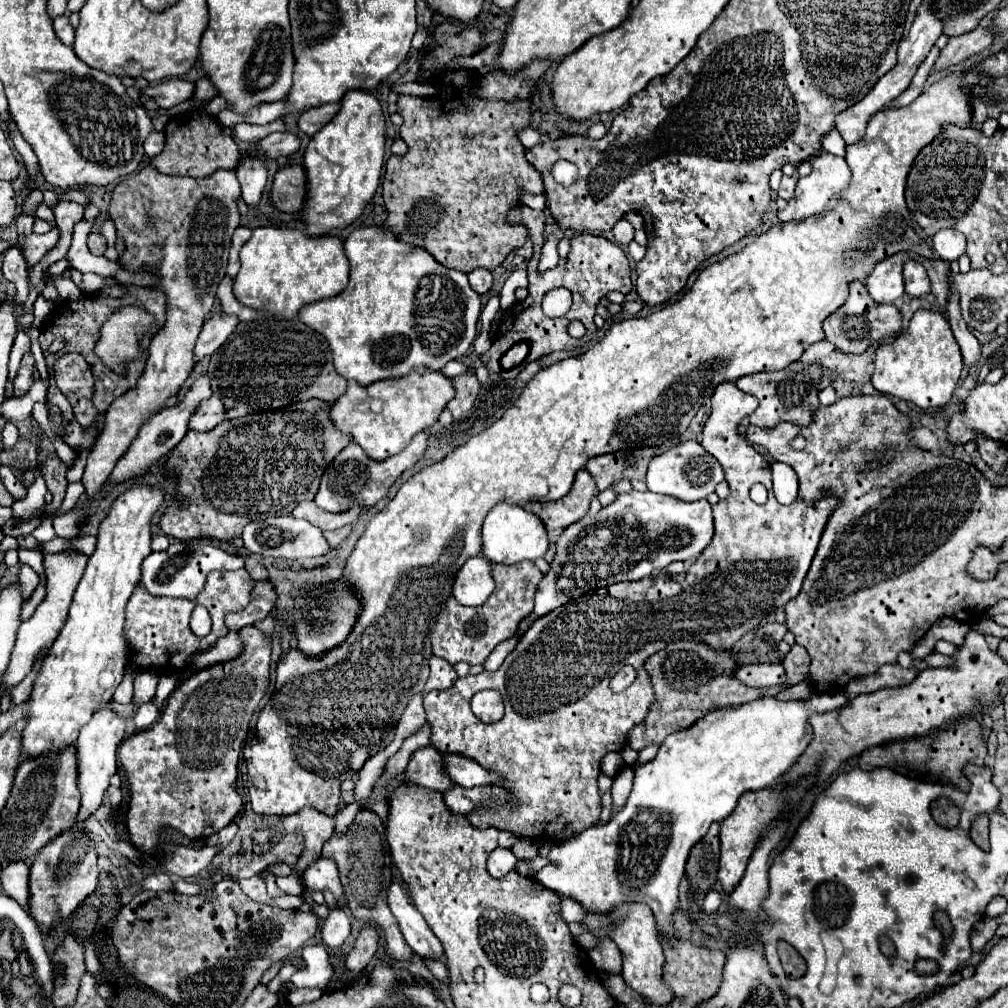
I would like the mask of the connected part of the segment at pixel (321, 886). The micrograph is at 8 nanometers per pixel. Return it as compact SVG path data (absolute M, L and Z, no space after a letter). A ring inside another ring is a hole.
M320 858L314 864L310 864L302 874L302 880L310 890L320 890L320 892L330 890L336 898L344 893L336 864L332 864L332 860L326 860L326 858Z

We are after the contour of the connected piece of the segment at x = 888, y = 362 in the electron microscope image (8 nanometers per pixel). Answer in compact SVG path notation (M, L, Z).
M918 310L910 320L910 328L896 336L894 342L882 344L876 350L872 386L878 392L912 402L918 408L946 406L962 372L960 346L954 340L948 320L934 310Z

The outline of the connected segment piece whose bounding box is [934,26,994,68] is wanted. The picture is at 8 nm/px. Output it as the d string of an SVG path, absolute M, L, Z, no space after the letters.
M980 26L976 30L972 30L972 32L968 32L968 34L950 38L948 46L940 52L934 68L960 64L962 60L970 58L972 54L978 54L984 48L988 48L992 44L992 38L994 38L994 34L988 28L980 28Z

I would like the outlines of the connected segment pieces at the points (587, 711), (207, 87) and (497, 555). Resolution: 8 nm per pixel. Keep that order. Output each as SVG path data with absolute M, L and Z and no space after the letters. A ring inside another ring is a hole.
M722 382L712 394L712 412L704 426L702 446L722 464L726 482L730 484L730 494L712 506L716 530L714 538L710 546L706 546L706 550L698 556L694 566L686 572L682 584L664 576L656 580L648 576L638 582L618 582L606 588L598 588L596 592L588 592L588 596L578 596L572 604L564 604L564 608L556 608L556 612L548 612L548 616L536 620L496 672L484 670L476 676L470 674L458 678L448 690L434 690L424 696L430 744L442 754L464 754L486 770L502 774L508 780L508 792L520 800L518 810L508 810L502 806L496 808L496 814L468 814L472 824L496 826L498 830L508 830L518 838L552 844L572 838L584 832L588 826L596 824L600 816L600 796L596 784L600 774L600 760L606 752L620 752L626 748L628 732L646 720L648 708L656 700L650 676L644 670L644 660L674 640L694 640L704 642L716 650L730 650L746 630L756 628L766 614L774 612L772 608L782 608L800 592L820 534L828 516L836 508L836 498L826 496L820 500L820 504L814 506L804 506L804 502L782 506L774 498L770 464L752 448L744 436L738 434L738 424L742 418L750 416L756 408L758 400L738 390L734 382ZM756 482L768 488L768 502L762 506L752 502L748 496L750 486ZM626 664L634 666L638 676L630 688L626 688L622 694L616 694L608 688L608 682ZM491 688L502 694L506 712L500 722L484 724L474 716L470 703L472 694Z
M200 78L200 80L194 84L194 96L192 96L192 100L200 102L200 100L210 100L210 98L214 98L214 96L216 96L216 90L214 90L214 86L210 84L208 78Z
M506 502L496 504L482 524L482 552L484 556L494 564L516 564L522 560L536 560L542 558L548 550L548 536L544 522L532 514L526 512L520 506L510 506Z

